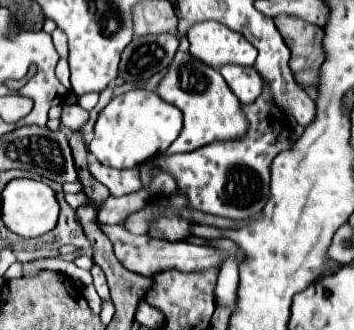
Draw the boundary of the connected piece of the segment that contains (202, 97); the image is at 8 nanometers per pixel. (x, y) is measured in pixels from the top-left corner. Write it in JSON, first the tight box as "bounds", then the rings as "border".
{"bounds":[157,51,247,157],"border":[[[177,51],[173,57],[165,77],[157,85],[157,95],[161,95],[167,103],[175,105],[183,113],[183,131],[181,135],[171,143],[171,147],[165,151],[165,157],[175,153],[187,153],[195,151],[207,143],[213,141],[229,141],[237,139],[245,133],[247,121],[241,113],[241,103],[221,77],[221,73],[197,57],[191,57],[191,53]]]}

